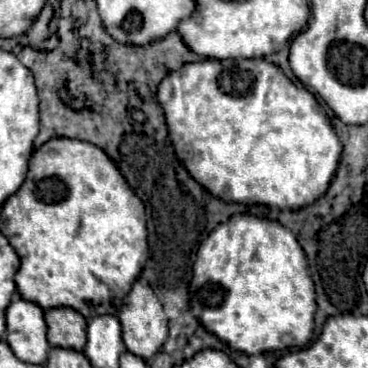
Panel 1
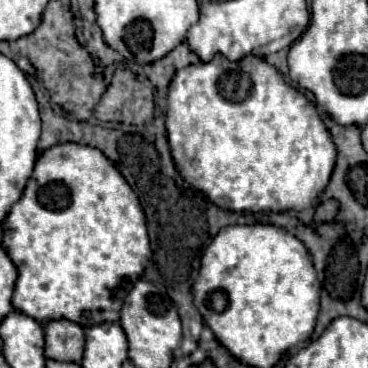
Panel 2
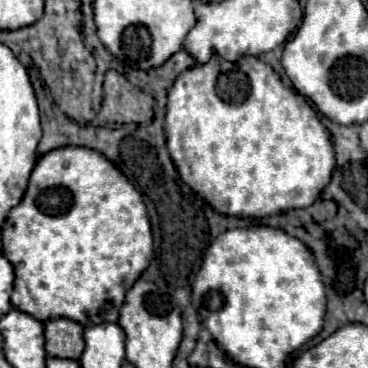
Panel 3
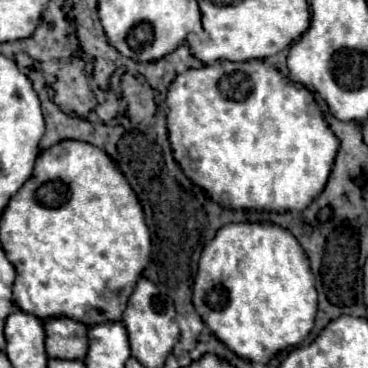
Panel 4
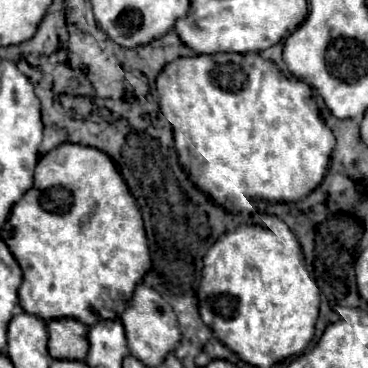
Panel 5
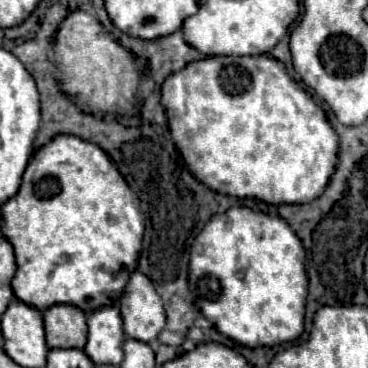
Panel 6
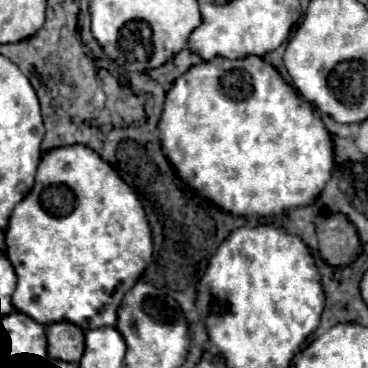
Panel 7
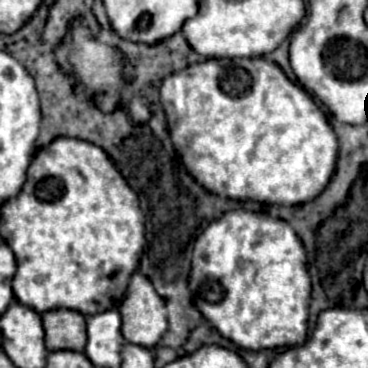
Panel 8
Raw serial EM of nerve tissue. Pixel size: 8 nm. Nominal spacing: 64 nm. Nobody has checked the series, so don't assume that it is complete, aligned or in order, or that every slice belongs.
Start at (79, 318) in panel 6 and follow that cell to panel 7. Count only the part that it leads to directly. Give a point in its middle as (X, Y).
(65, 342)

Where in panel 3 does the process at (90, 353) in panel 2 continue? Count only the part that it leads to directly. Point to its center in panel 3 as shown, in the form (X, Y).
(105, 345)

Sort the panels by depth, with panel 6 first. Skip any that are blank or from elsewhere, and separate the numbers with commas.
6, 8, 1, 5, 4, 2, 3, 7

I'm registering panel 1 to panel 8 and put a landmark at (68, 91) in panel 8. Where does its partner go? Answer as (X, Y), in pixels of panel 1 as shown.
(67, 89)

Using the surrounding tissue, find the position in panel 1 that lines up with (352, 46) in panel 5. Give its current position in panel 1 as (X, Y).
(356, 55)

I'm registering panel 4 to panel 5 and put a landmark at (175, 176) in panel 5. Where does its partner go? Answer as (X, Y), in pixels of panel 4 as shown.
(171, 170)

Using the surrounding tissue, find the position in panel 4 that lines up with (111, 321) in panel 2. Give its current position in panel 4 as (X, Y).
(115, 322)

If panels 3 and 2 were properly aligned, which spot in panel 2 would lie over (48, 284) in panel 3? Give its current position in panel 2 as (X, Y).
(49, 285)

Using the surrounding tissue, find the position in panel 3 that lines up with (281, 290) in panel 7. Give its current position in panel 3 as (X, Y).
(279, 289)

